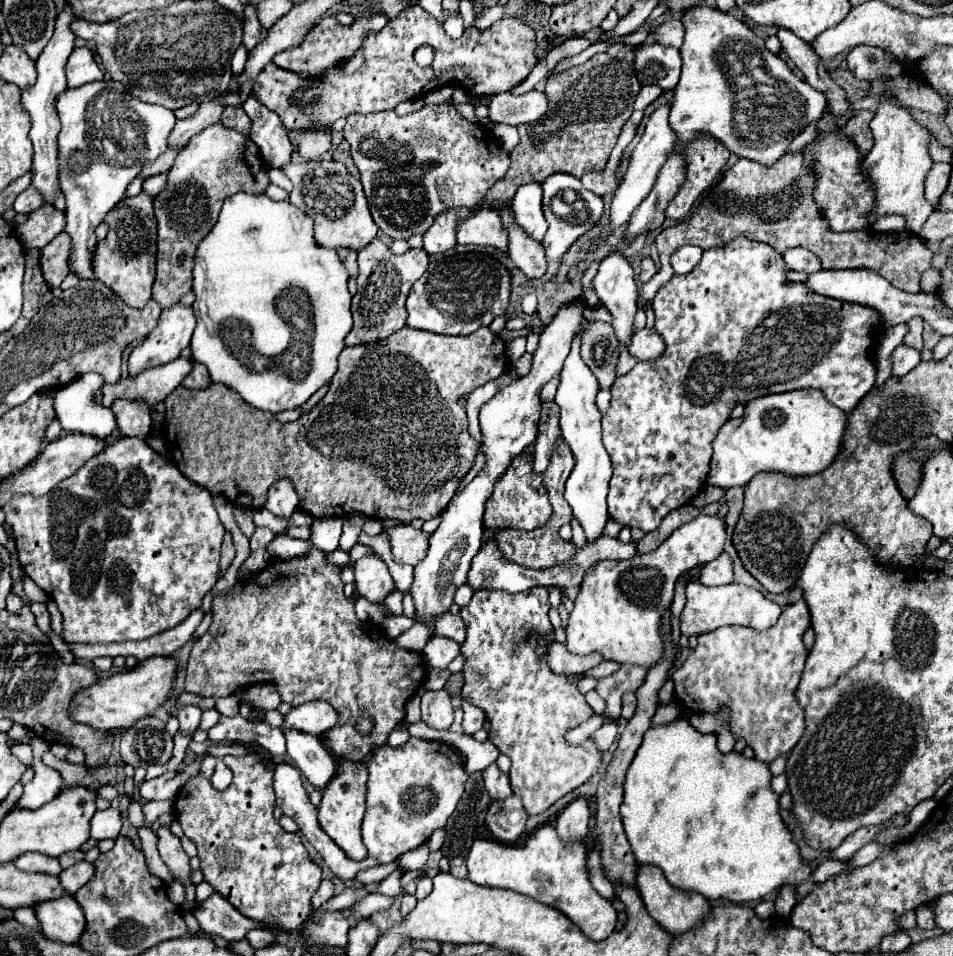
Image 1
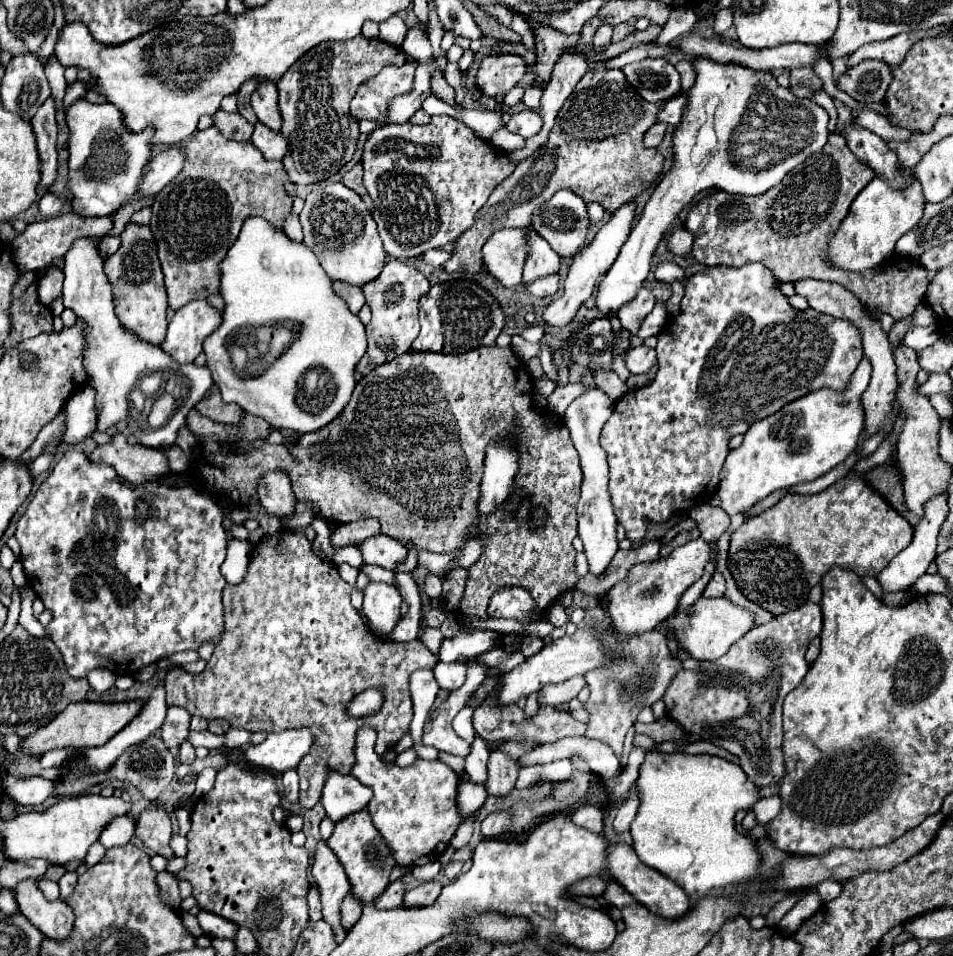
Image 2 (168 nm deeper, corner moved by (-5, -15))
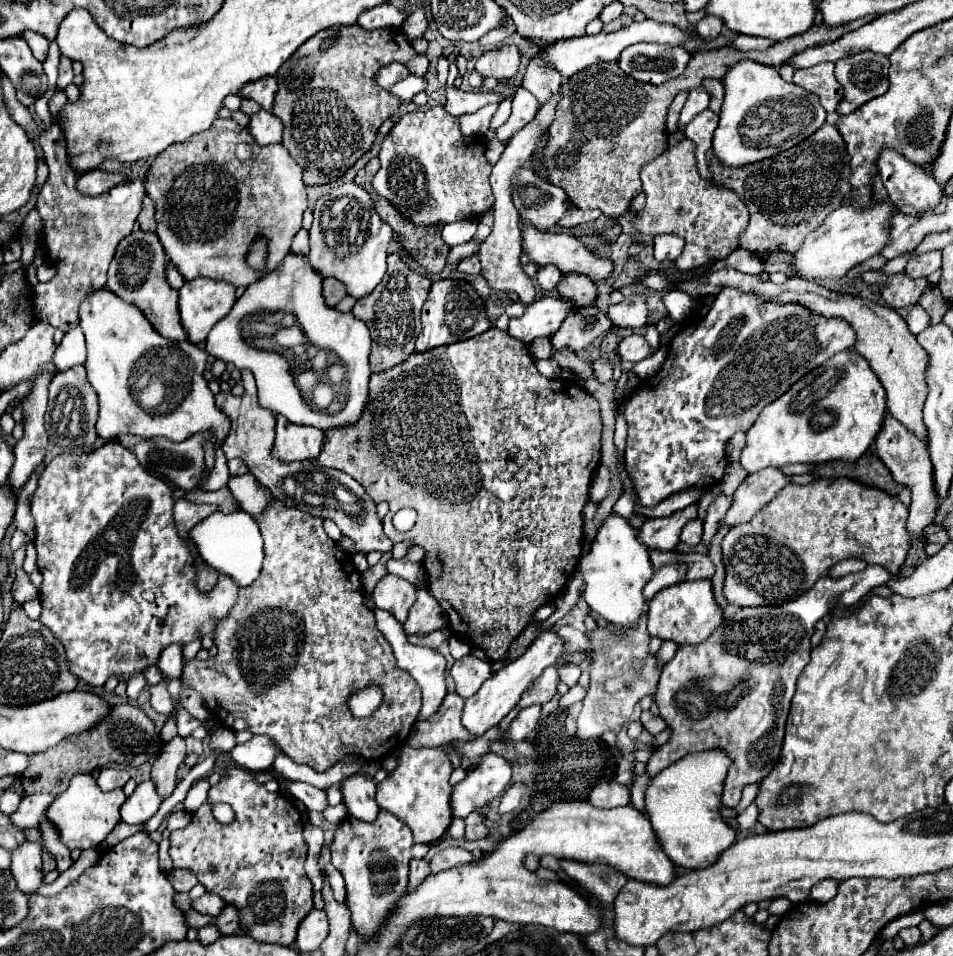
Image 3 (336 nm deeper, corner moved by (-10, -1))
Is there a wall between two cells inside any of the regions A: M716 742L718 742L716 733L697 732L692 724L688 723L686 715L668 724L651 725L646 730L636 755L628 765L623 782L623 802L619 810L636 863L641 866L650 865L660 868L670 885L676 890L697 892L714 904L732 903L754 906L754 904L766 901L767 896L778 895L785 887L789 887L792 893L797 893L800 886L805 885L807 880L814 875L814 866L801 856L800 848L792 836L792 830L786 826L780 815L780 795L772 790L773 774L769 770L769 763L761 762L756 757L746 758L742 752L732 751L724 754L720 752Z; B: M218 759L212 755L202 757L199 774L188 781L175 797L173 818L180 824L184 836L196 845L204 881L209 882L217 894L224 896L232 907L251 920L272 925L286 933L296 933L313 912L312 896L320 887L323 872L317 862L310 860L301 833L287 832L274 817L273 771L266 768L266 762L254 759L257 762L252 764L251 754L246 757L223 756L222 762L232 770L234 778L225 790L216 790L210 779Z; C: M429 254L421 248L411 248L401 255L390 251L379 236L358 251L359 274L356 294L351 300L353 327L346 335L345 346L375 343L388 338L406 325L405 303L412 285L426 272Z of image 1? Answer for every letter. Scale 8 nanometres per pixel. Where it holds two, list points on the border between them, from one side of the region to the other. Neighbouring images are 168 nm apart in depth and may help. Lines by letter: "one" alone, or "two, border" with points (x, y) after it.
A: one
B: one
C: one

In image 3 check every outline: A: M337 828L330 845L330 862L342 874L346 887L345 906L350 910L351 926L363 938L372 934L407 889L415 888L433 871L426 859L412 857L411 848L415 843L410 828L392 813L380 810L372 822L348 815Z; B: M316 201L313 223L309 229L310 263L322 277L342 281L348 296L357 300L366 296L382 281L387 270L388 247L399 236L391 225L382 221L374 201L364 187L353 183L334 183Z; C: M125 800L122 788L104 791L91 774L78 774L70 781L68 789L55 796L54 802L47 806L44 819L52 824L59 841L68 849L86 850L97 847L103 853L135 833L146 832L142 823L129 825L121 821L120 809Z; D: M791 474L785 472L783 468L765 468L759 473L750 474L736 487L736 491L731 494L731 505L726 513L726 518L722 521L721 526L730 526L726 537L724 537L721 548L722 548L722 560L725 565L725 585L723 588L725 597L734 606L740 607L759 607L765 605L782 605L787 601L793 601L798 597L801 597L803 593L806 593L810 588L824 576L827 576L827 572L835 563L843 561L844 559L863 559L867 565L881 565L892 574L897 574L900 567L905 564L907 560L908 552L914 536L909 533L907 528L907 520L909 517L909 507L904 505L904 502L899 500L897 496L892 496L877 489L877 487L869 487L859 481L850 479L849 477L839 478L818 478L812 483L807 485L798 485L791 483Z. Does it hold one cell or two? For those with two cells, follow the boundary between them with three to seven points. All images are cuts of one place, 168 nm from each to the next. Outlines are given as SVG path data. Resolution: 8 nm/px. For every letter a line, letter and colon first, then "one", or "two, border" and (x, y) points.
A: two, border (412, 857), (408, 864), (408, 888)
B: one
C: two, border (120, 820), (111, 829), (99, 847)
D: two, border (790, 483), (746, 522), (730, 526)

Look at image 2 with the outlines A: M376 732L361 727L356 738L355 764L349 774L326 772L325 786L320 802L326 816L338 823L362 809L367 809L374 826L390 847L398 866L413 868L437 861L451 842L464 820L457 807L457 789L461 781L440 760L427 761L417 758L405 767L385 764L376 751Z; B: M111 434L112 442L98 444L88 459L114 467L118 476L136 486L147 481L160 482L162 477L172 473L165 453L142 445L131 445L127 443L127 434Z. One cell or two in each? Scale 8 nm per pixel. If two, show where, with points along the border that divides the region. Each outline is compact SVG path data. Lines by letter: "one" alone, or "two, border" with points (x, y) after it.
A: two, border (350, 774), (366, 784), (372, 791), (373, 794), (366, 808)
B: one

